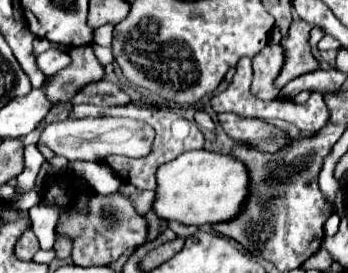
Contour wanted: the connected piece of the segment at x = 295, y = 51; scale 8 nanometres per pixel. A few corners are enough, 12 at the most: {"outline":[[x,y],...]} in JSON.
{"outline":[[293,20],[281,40],[285,66],[279,88],[301,74],[319,70],[309,46],[313,24]]}

